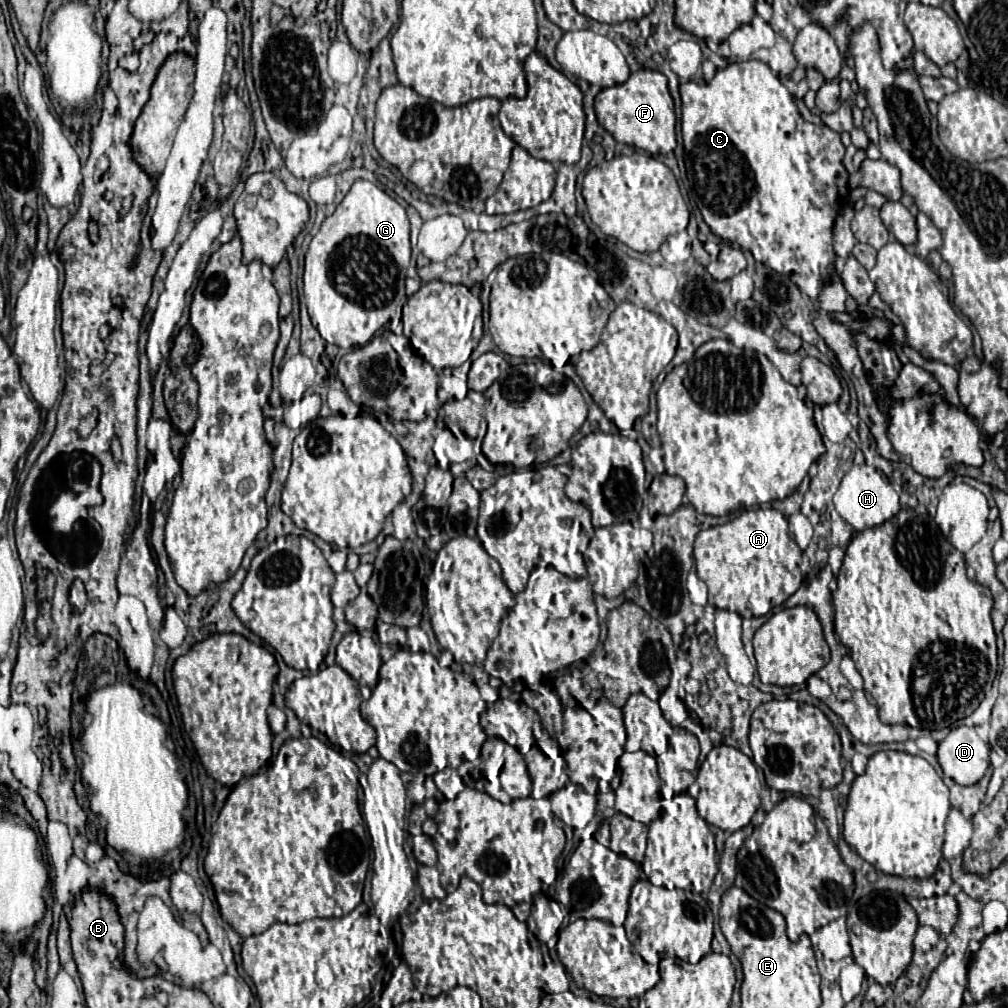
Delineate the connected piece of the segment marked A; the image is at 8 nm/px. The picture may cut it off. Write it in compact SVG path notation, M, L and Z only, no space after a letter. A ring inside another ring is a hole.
M759 508L759 510L745 510L735 520L711 526L707 530L701 530L695 536L695 568L697 576L707 584L709 588L709 604L723 608L723 610L735 610L743 618L759 617L769 614L773 608L781 606L803 582L803 574L799 570L801 564L801 550L795 544L795 540L789 536L787 520L785 516L775 508Z

